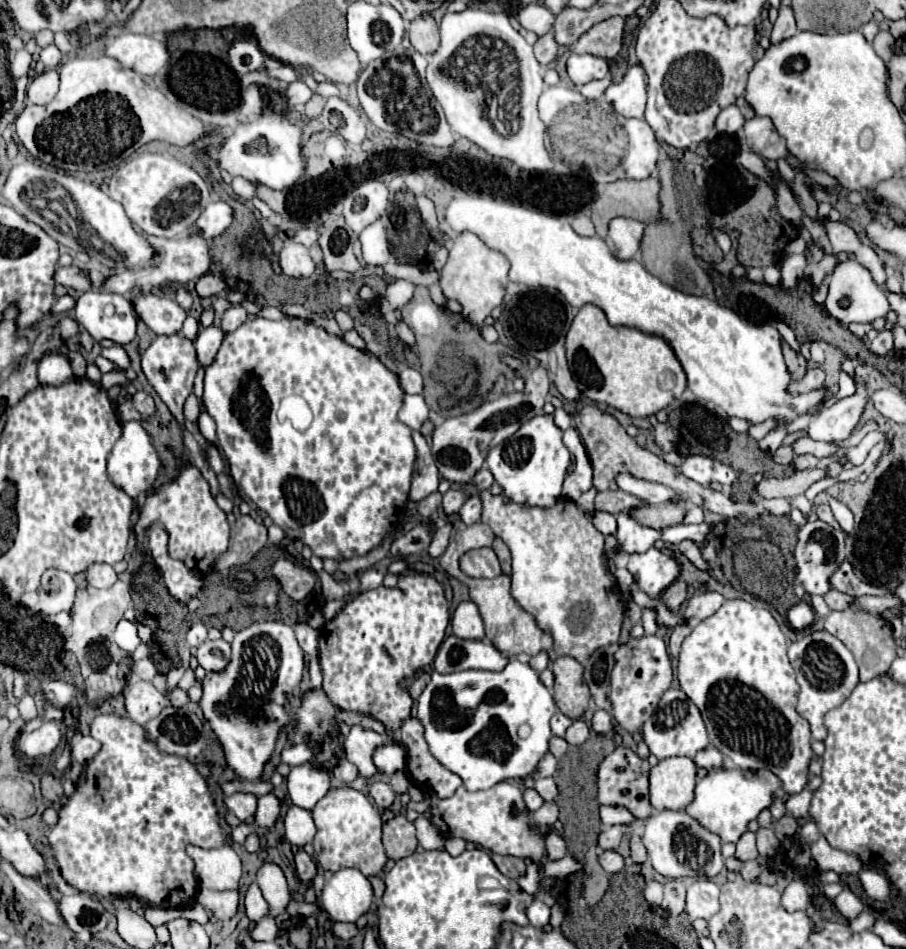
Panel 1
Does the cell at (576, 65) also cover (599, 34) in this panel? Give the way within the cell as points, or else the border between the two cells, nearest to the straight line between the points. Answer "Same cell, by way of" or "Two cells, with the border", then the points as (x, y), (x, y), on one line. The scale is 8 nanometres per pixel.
Two cells, with the border (570, 52), (580, 55), (588, 54), (598, 56), (599, 58), (605, 58), (605, 60), (608, 60), (610, 63)

